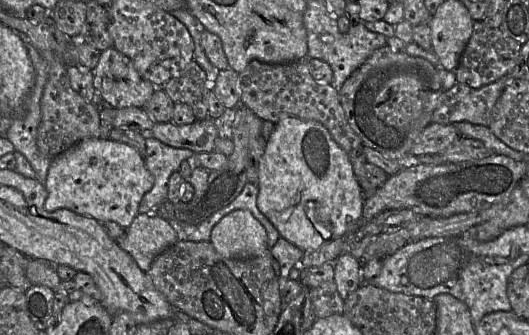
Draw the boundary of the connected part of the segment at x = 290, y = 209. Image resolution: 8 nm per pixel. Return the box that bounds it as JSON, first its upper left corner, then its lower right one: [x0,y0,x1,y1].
[257,117,365,252]

